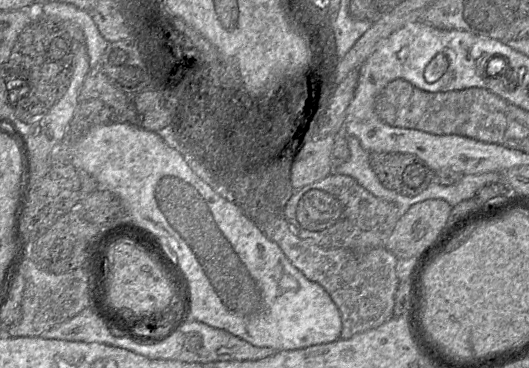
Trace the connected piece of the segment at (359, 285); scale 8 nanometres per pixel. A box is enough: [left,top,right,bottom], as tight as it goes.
[260,216,400,340]

